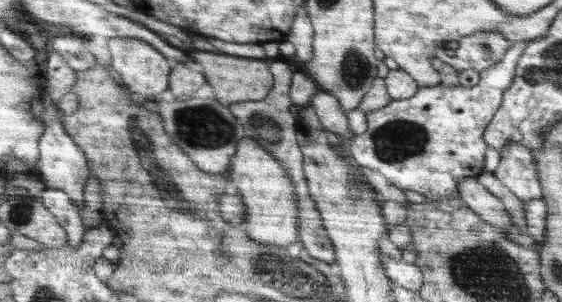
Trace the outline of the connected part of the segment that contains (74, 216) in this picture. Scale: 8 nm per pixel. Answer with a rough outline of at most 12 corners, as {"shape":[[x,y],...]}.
{"shape":[[47,187],[40,200],[78,249],[86,232],[68,193]]}

